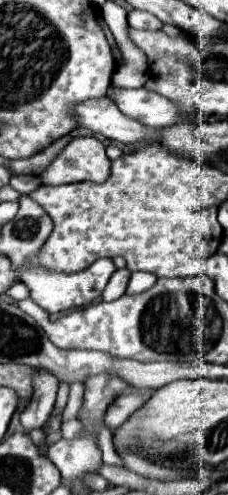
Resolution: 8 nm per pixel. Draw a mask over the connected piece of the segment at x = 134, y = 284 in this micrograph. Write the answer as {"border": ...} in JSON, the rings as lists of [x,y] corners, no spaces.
{"border":[[[132,272],[132,278],[130,278],[130,284],[128,284],[126,294],[138,294],[138,292],[144,292],[144,290],[148,290],[154,282],[156,282],[156,276],[154,276],[154,274]]]}

